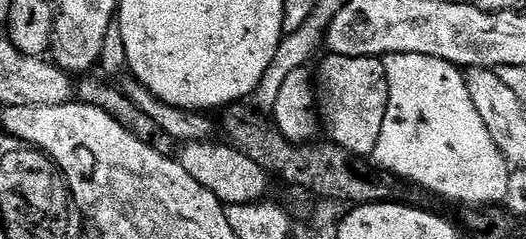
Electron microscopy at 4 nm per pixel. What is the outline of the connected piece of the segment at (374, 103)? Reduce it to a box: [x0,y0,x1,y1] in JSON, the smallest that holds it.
[316,54,388,157]

